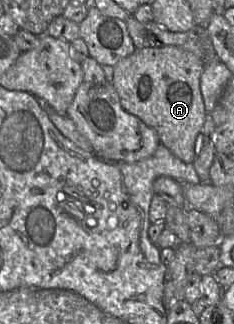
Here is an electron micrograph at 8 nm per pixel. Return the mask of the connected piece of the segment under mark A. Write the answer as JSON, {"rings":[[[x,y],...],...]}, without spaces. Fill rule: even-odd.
{"rings":[[[176,46],[136,49],[113,66],[112,86],[122,107],[157,133],[160,144],[185,163],[192,163],[206,110],[200,92],[204,65],[193,53]]]}

